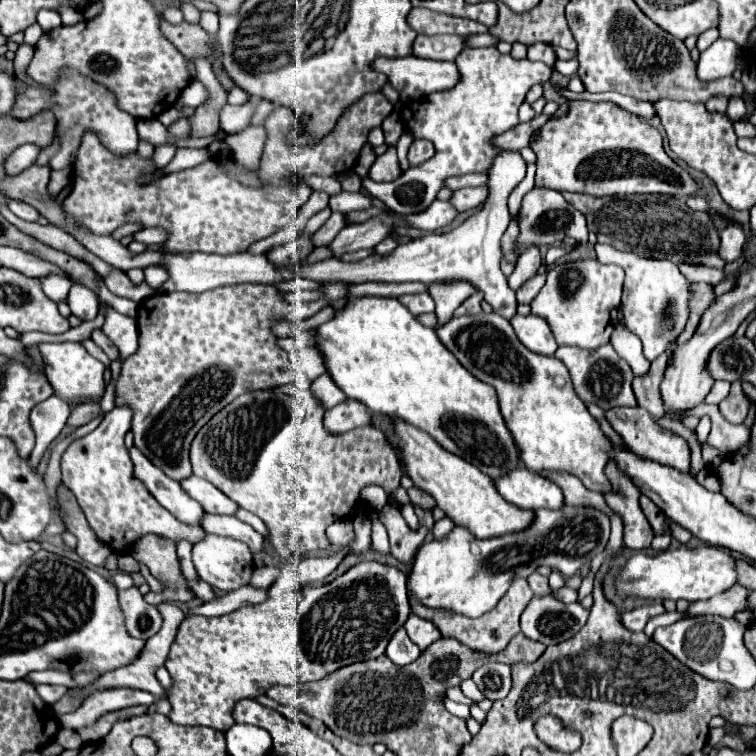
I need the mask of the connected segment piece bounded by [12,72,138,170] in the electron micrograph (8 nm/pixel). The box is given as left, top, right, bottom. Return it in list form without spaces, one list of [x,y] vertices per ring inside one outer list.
[[[64,72],[62,80],[60,80],[60,84],[56,84],[56,88],[32,88],[20,80],[16,80],[16,88],[18,88],[18,102],[12,112],[16,118],[30,118],[44,108],[52,108],[56,114],[62,146],[60,146],[58,154],[54,154],[54,158],[52,158],[54,170],[64,170],[64,168],[72,166],[72,162],[76,158],[76,148],[80,146],[80,138],[82,138],[84,130],[96,130],[100,140],[110,150],[118,152],[118,156],[134,152],[138,146],[136,118],[130,116],[128,112],[120,110],[116,106],[116,100],[112,100],[112,94],[106,88],[100,88],[100,84],[96,84],[92,80],[84,80],[84,76],[80,76],[78,72]]]

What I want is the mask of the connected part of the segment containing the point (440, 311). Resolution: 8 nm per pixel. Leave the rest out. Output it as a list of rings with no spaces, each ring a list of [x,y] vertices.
[[[434,282],[428,286],[428,292],[432,294],[434,302],[436,302],[436,318],[438,318],[438,326],[446,324],[452,316],[452,312],[466,300],[470,298],[476,288],[472,288],[472,284],[468,282]]]

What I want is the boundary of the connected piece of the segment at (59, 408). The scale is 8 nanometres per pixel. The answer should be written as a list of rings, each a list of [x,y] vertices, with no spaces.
[[[50,396],[48,400],[32,408],[30,422],[36,434],[36,446],[32,450],[32,466],[38,466],[44,450],[66,426],[68,416],[70,416],[70,406],[64,404],[64,400],[60,400],[58,396]]]

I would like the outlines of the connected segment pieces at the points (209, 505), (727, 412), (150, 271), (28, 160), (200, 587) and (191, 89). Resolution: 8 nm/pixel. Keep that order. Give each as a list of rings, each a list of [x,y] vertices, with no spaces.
[[[190,476],[186,480],[180,482],[182,488],[202,504],[202,508],[208,512],[208,514],[226,514],[226,516],[232,516],[240,506],[230,500],[224,492],[220,492],[218,488],[214,488],[214,484],[210,484],[208,480],[204,478],[198,478],[198,476]]]
[[[734,382],[732,388],[730,388],[730,394],[718,404],[720,408],[720,414],[732,422],[732,424],[742,424],[744,416],[748,414],[748,400],[742,392],[742,386],[740,382]]]
[[[152,264],[152,266],[146,266],[144,268],[144,274],[146,274],[146,282],[152,286],[152,288],[160,288],[168,278],[170,278],[170,272],[166,266],[162,264]]]
[[[24,144],[24,146],[16,148],[16,152],[12,152],[12,156],[8,156],[4,168],[6,168],[6,172],[10,176],[16,176],[16,174],[24,172],[26,168],[30,168],[36,162],[38,154],[40,154],[40,146]]]
[[[198,582],[198,584],[190,584],[190,588],[198,594],[198,598],[204,598],[206,602],[212,602],[212,600],[216,600],[216,594],[214,594],[214,590],[206,584],[206,582]]]
[[[196,80],[196,82],[190,82],[190,84],[184,88],[184,92],[182,92],[184,104],[186,104],[186,106],[194,106],[194,108],[198,108],[200,104],[204,104],[204,96],[206,96],[204,86],[202,86],[198,80]]]

